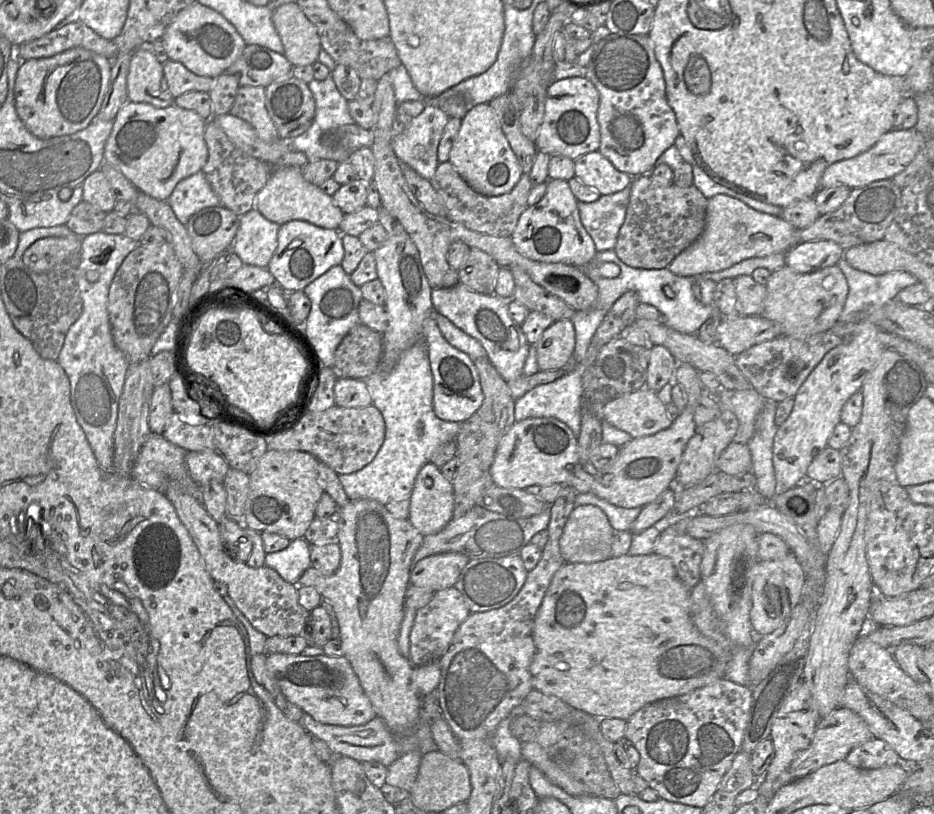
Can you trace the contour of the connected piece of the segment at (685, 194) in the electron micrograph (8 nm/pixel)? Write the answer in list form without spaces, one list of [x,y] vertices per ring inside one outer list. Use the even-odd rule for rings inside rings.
[[[650,174],[634,177],[625,219],[620,227],[614,251],[626,265],[643,269],[662,269],[694,243],[705,228],[708,199],[694,186],[663,187]]]

